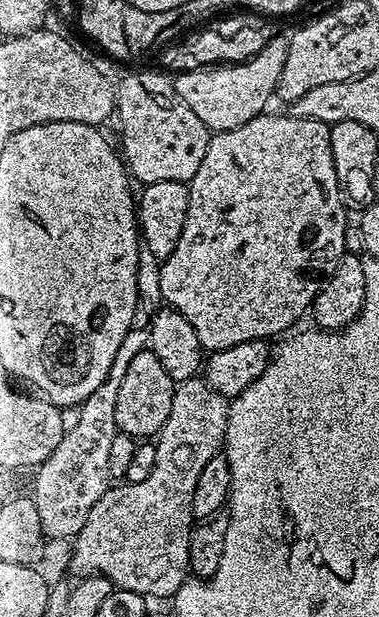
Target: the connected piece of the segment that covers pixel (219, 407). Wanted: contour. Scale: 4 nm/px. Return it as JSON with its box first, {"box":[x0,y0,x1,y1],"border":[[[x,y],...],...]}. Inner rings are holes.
{"box":[69,377,230,600],"border":[[[201,377],[188,379],[186,383],[174,386],[171,417],[167,417],[163,429],[155,437],[155,469],[151,469],[151,474],[144,481],[121,481],[110,486],[99,501],[92,505],[82,528],[71,539],[73,552],[69,555],[69,571],[73,577],[101,575],[104,579],[110,579],[116,590],[139,593],[150,600],[168,600],[186,586],[185,578],[190,578],[191,575],[189,535],[195,522],[191,497],[195,497],[195,485],[199,482],[199,473],[203,473],[207,461],[222,454],[229,404],[230,400],[224,399],[219,392],[207,386]]]}

